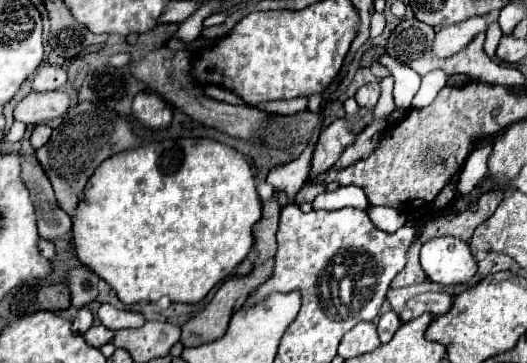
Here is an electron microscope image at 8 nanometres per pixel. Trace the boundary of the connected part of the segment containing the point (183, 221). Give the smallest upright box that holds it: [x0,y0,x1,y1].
[72,138,262,304]

